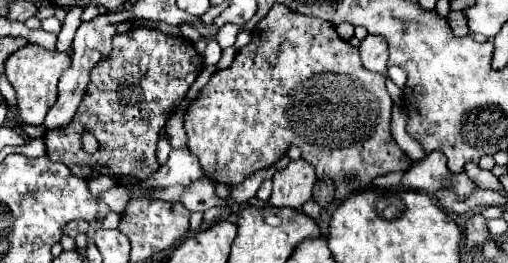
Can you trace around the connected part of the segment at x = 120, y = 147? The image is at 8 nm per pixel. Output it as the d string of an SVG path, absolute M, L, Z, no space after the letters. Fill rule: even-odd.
M132 28L126 34L118 34L110 58L92 70L92 82L72 122L64 128L46 130L44 144L48 158L66 164L78 178L90 180L102 174L114 178L148 178L158 170L156 144L160 130L180 106L202 68L202 56L182 36L164 36L164 32L148 28ZM86 130L98 140L94 154L84 152L82 140L68 140L70 132L82 136Z

